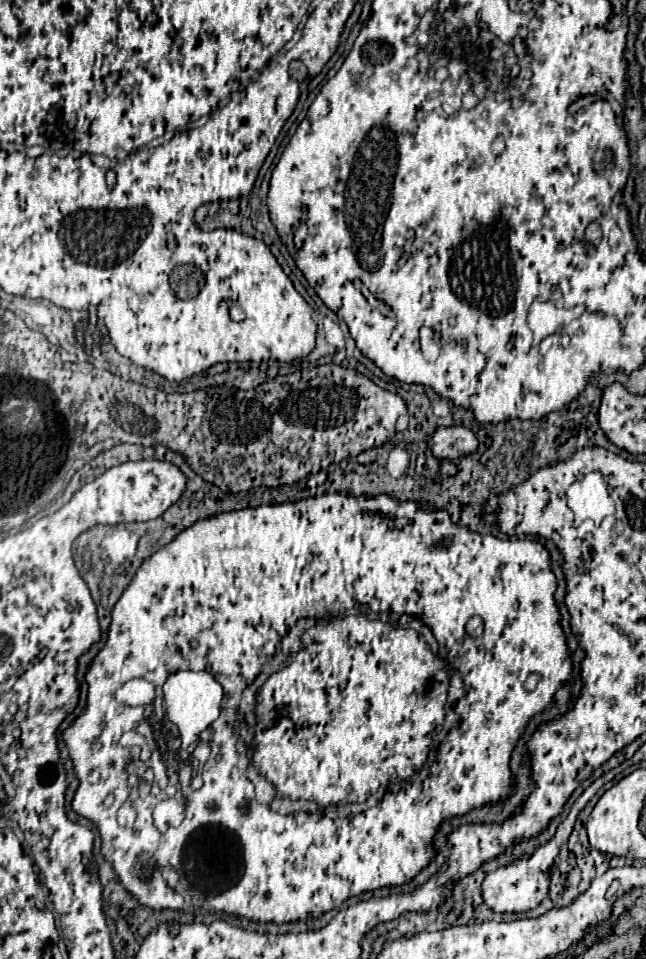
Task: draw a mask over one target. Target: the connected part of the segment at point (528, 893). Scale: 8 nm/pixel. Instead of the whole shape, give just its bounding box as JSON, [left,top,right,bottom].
[482,773,616,913]

